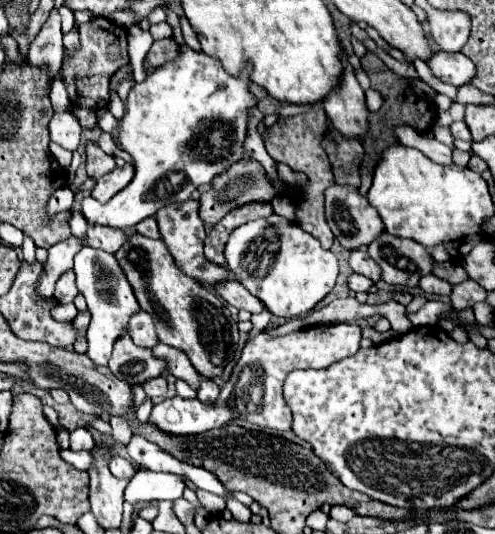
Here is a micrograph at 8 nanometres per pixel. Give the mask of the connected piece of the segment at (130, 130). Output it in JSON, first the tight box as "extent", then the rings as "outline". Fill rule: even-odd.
{"extent":[80,44,258,228],"outline":[[[180,44],[174,60],[158,66],[144,82],[134,84],[126,98],[124,116],[120,120],[114,120],[114,116],[100,116],[98,120],[102,130],[118,134],[120,148],[132,156],[134,178],[108,202],[108,212],[98,212],[98,202],[84,198],[80,206],[86,220],[98,226],[132,228],[144,218],[154,216],[162,206],[190,200],[198,186],[212,184],[214,176],[222,174],[230,168],[230,164],[240,160],[244,156],[242,144],[248,134],[250,110],[258,106],[258,98],[248,90],[252,84],[250,74],[252,64],[246,64],[240,76],[232,76],[224,70],[218,58]],[[202,118],[230,122],[234,132],[234,150],[230,152],[232,160],[218,158],[216,162],[210,162],[206,156],[200,156],[198,160],[192,156],[196,126]]]}

